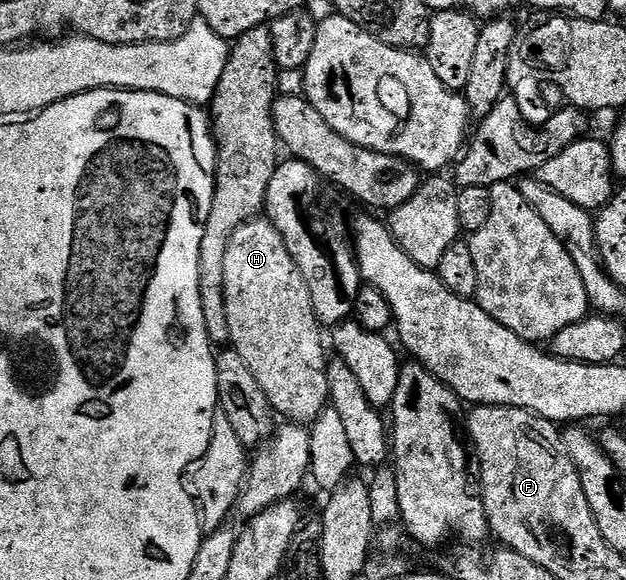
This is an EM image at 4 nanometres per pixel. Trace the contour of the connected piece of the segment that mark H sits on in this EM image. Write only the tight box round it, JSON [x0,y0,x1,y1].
[224,216,330,424]

